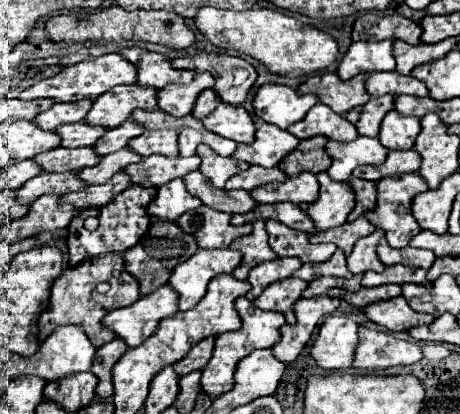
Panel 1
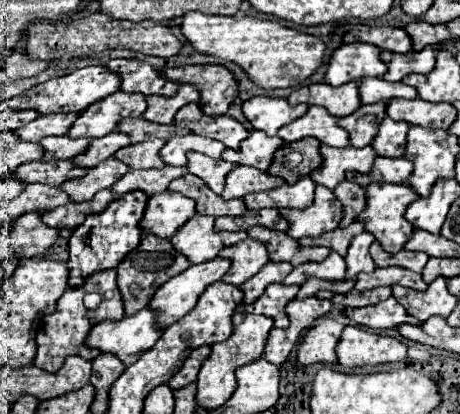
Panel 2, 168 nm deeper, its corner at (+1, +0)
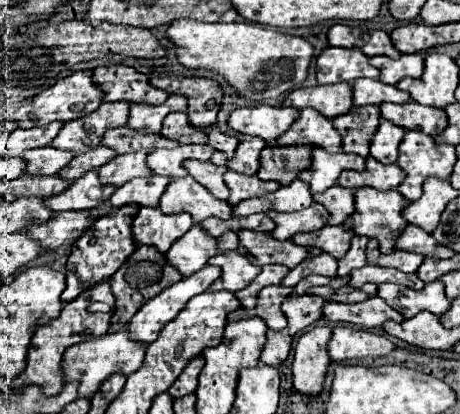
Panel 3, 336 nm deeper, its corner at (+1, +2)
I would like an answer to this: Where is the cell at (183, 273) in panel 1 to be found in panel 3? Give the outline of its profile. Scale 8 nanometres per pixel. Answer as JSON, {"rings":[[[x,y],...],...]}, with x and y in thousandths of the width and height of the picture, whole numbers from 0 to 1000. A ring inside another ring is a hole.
{"rings":[[[448,640],[443,650],[426,655],[422,664],[400,669],[400,674],[391,674],[387,684],[378,684],[374,693],[357,698],[357,703],[343,708],[335,722],[317,727],[317,737],[309,737],[309,746],[304,746],[304,751],[287,766],[287,775],[278,780],[287,814],[300,819],[300,824],[309,824],[309,829],[330,829],[330,824],[343,814],[343,804],[352,800],[352,790],[357,790],[361,780],[370,780],[370,775],[404,742],[404,732],[409,732],[422,713],[443,708],[474,669],[478,669],[478,645],[470,645],[470,640]]]}

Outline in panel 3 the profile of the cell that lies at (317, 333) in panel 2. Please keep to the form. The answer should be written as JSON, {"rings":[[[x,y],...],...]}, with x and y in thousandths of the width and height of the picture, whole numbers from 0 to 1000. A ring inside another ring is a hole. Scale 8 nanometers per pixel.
{"rings":[[[700,785],[657,804],[643,819],[639,877],[635,877],[635,920],[643,944],[665,954],[696,949],[709,891],[717,882],[717,857],[709,848],[717,814],[722,814],[722,790]]]}

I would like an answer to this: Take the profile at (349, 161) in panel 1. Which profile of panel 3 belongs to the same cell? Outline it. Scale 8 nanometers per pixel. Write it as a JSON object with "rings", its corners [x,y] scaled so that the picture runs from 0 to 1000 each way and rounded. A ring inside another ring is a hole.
{"rings":[[[683,355],[678,365],[678,399],[661,408],[648,428],[674,447],[678,466],[709,461],[713,452],[730,447],[735,423],[748,408],[770,408],[770,413],[791,413],[796,408],[796,384],[783,374],[761,374],[761,370],[713,370],[709,360]]]}

